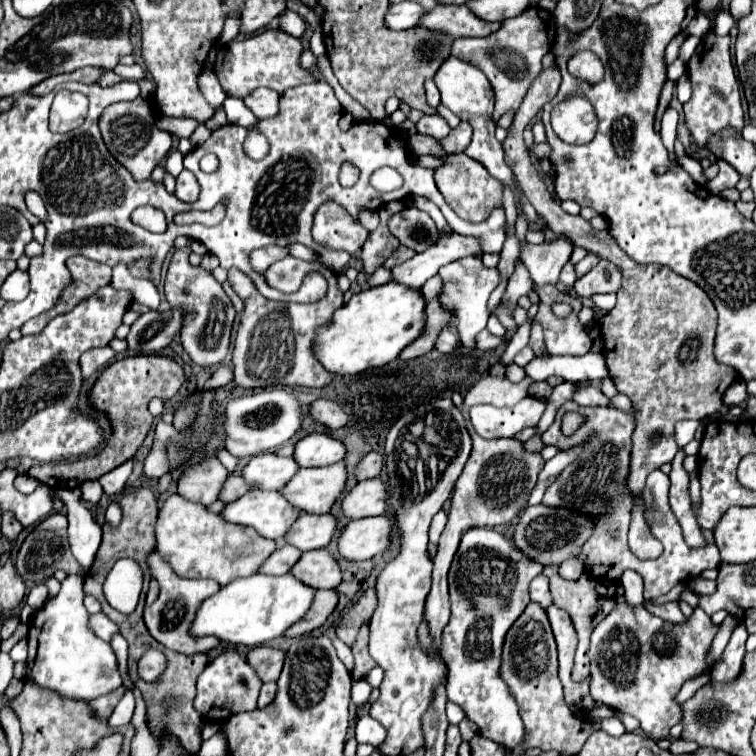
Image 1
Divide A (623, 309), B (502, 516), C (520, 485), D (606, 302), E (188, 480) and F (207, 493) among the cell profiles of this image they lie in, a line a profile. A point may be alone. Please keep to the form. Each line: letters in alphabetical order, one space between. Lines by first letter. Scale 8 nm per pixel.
A
B C
D
E F

